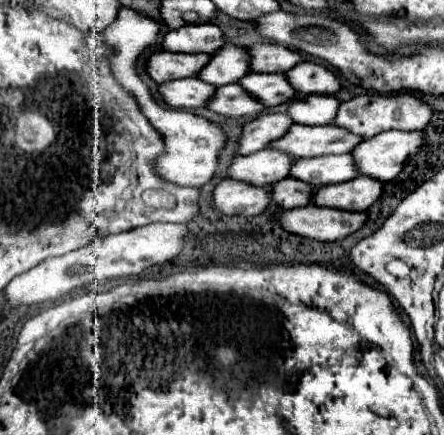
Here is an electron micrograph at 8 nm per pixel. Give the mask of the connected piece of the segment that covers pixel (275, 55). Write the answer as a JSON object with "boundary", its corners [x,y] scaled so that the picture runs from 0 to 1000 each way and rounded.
{"boundary":[[[572,101],[559,110],[559,120],[568,124],[563,152],[572,166],[631,166],[644,170],[649,161],[658,161],[667,147],[685,143],[685,133],[653,115],[640,110],[631,101]]]}

